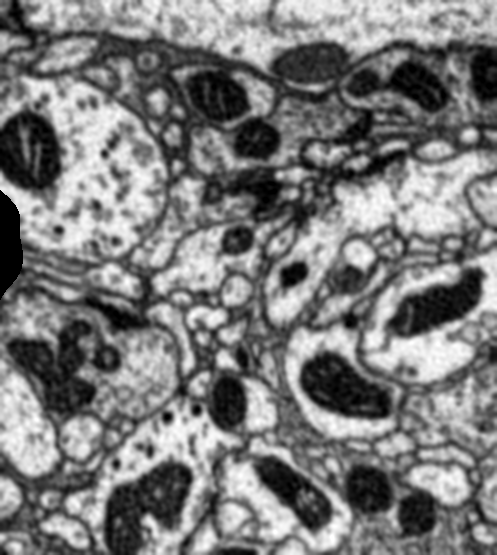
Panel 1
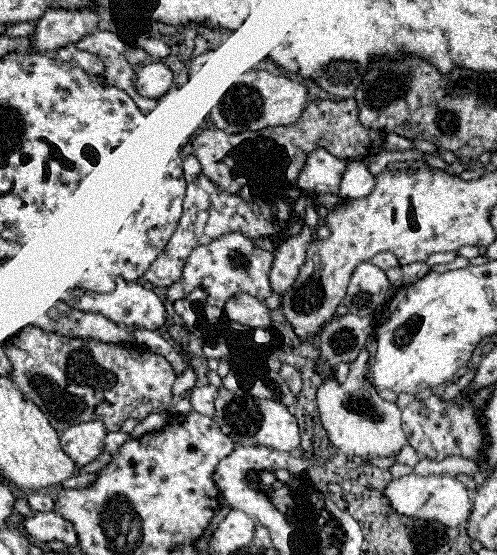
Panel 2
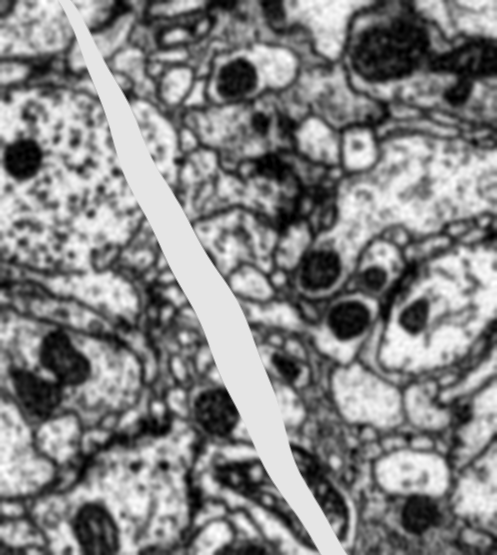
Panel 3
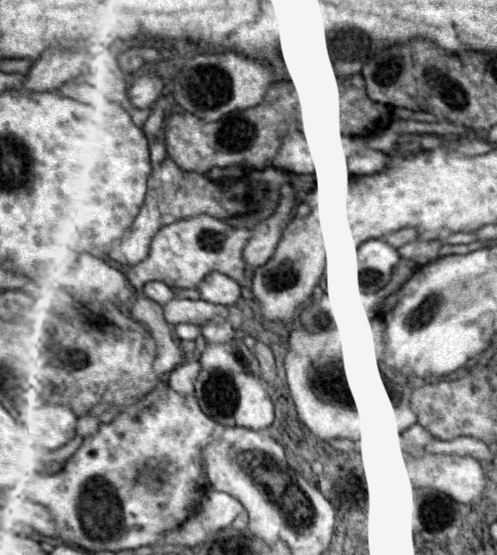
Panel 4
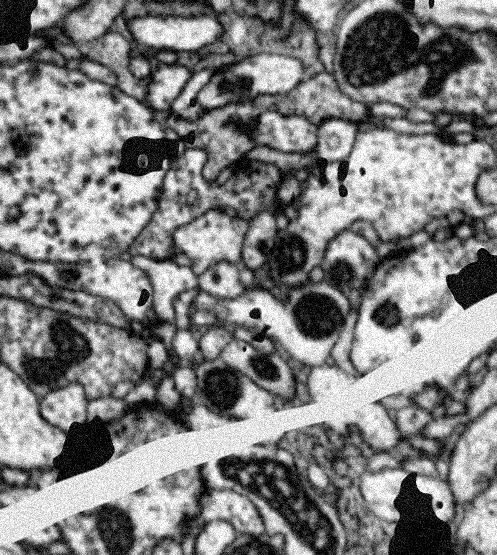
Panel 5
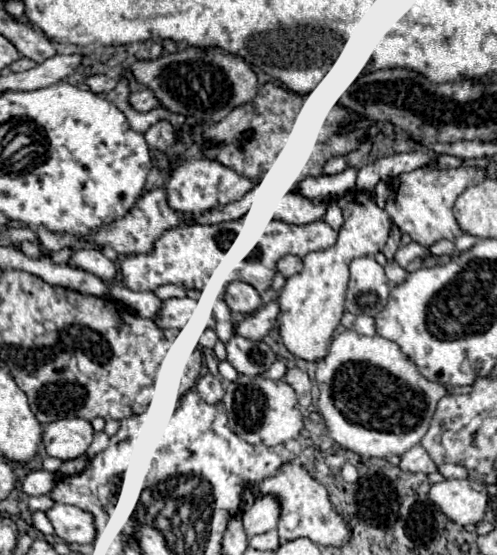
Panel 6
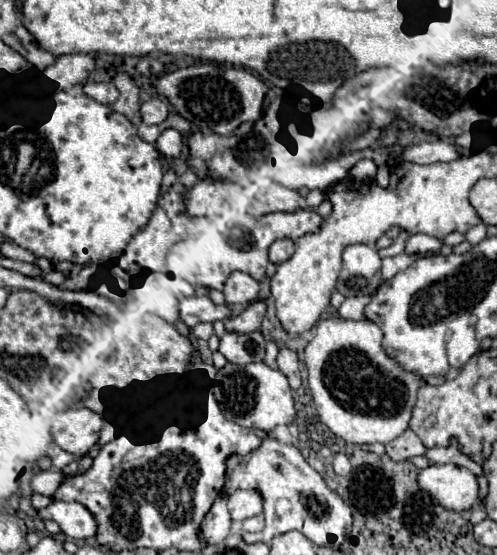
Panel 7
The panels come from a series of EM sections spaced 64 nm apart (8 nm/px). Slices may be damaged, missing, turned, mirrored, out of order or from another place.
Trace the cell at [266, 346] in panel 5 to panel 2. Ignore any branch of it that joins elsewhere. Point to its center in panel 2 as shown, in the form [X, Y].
[289, 374]

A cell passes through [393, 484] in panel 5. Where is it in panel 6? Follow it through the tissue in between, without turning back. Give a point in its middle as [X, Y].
[465, 502]

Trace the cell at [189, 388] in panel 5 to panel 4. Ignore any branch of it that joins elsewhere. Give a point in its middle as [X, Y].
[184, 379]

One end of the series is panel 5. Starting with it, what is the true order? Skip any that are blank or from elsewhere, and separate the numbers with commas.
5, 3, 2, 4, 1, 7, 6

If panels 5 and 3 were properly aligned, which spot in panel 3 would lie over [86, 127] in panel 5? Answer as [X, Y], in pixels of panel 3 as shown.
[86, 142]

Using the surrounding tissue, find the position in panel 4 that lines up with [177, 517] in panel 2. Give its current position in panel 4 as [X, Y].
[159, 499]

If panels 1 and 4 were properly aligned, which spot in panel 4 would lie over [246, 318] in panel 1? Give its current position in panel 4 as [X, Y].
[237, 315]

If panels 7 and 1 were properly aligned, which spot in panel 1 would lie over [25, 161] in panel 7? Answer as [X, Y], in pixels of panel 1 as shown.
[31, 152]

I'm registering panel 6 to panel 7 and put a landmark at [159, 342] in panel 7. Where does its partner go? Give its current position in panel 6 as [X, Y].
[152, 345]

